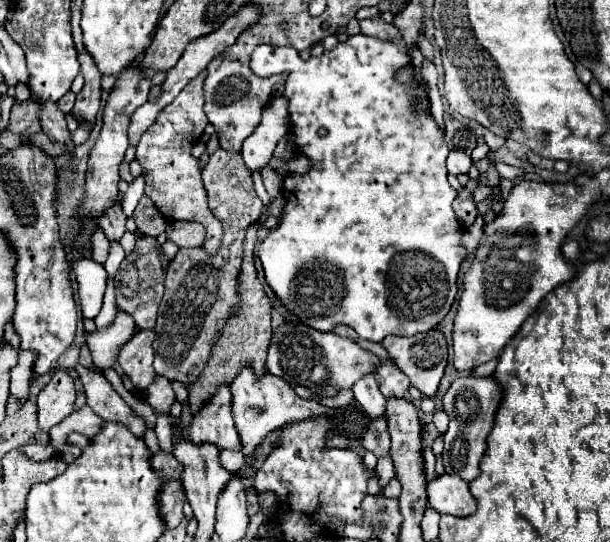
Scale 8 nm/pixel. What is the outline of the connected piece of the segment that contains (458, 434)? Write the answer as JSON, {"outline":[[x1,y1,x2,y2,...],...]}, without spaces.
{"outline":[[465,376,451,384,443,396,443,410,449,416,449,430,445,432,445,450,443,464,447,474,457,474,465,482,471,482,479,476,479,462,487,450,487,436,493,430,493,420,503,398,503,388,491,376,473,378]]}

